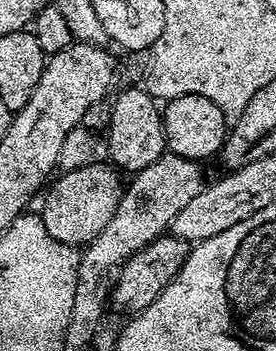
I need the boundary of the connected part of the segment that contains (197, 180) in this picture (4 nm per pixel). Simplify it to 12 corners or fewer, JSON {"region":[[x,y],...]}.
{"region":[[169,151],[133,174],[113,224],[148,243],[208,185]]}

